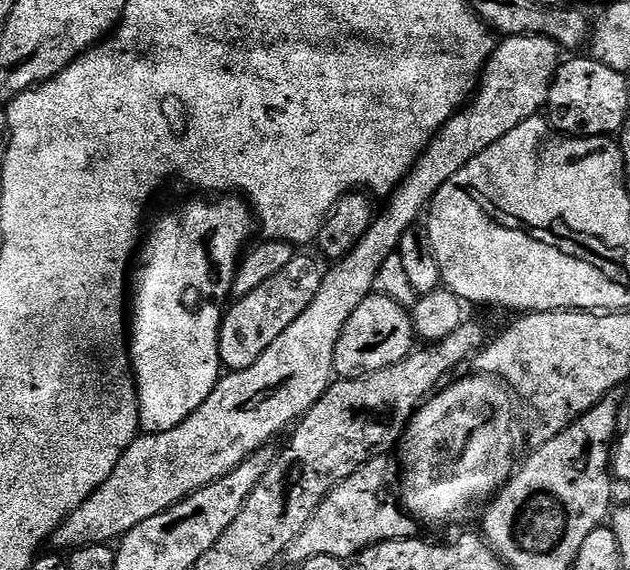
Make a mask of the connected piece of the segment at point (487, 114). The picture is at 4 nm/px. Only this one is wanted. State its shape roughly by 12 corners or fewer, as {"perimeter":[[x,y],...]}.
{"perimeter":[[505,37],[316,298],[55,529],[117,541],[324,395],[352,310],[440,186],[543,111],[560,49]]}

